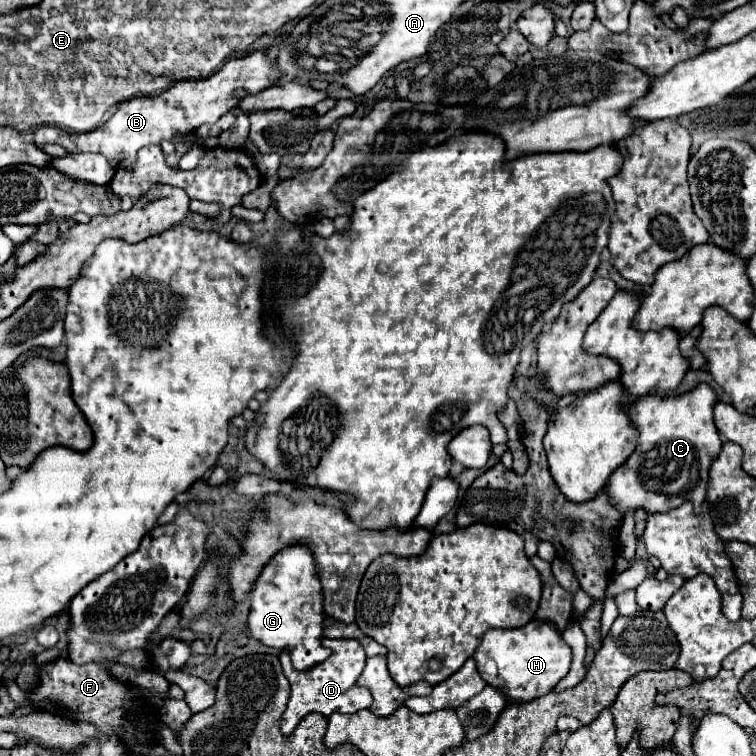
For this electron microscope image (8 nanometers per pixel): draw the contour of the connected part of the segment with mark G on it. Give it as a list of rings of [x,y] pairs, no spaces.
[[[297,544],[297,548],[287,548],[285,552],[279,552],[261,572],[257,578],[257,584],[253,588],[253,598],[249,606],[249,634],[251,638],[259,640],[265,646],[287,650],[291,656],[291,664],[295,670],[305,672],[305,668],[313,668],[329,658],[329,650],[321,646],[323,640],[323,602],[321,602],[321,586],[317,584],[317,576],[313,576],[313,556]]]

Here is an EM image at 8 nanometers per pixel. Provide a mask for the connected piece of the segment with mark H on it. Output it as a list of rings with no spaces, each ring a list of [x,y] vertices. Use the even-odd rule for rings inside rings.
[[[531,620],[523,628],[489,630],[473,654],[479,676],[493,688],[499,688],[509,702],[529,702],[551,692],[571,668],[571,648],[557,628]]]

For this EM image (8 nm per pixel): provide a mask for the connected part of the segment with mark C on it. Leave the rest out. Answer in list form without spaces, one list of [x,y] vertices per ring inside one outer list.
[[[699,384],[695,390],[675,398],[643,396],[627,408],[629,420],[639,430],[639,444],[627,462],[611,474],[607,484],[609,500],[619,512],[645,510],[655,514],[669,512],[683,502],[703,504],[709,468],[723,446],[721,434],[713,424],[715,402],[711,386]]]

